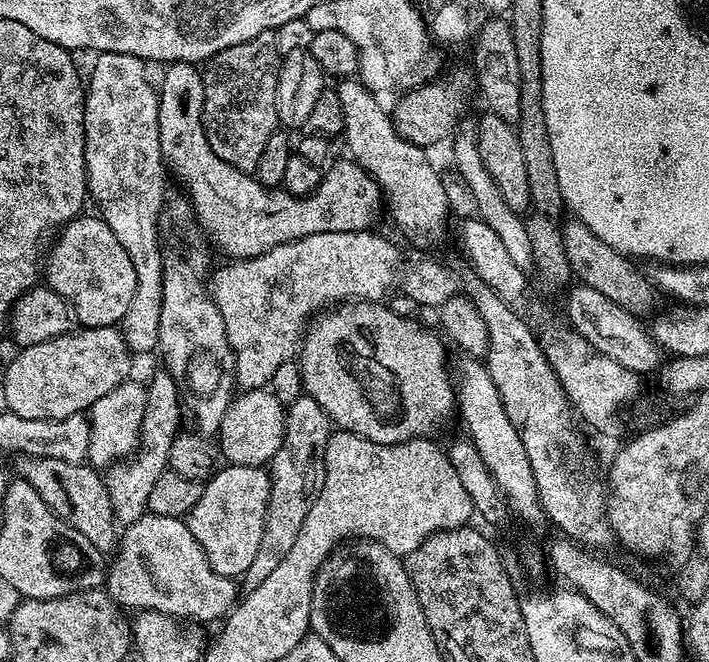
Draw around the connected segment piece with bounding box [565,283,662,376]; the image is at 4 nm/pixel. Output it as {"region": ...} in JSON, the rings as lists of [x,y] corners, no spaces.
{"region":[[[576,284],[566,298],[566,320],[582,338],[614,362],[621,363],[622,366],[631,372],[646,376],[648,372],[657,371],[662,364],[660,355],[662,350],[654,341],[652,336],[644,329],[641,322],[635,315],[632,315],[620,305],[612,302],[607,296],[597,292],[594,288],[584,284]]]}

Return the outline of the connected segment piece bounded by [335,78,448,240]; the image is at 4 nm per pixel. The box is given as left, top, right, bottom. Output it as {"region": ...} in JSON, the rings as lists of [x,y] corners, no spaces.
{"region":[[[344,78],[335,85],[338,98],[344,104],[344,131],[342,140],[348,143],[348,152],[369,176],[376,179],[381,191],[389,198],[392,216],[408,236],[432,240],[444,232],[448,224],[448,192],[432,165],[425,149],[406,142],[396,132],[389,109],[379,104],[377,93],[370,91],[359,79]]]}

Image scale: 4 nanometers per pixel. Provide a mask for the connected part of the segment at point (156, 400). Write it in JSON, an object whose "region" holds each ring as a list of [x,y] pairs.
{"region":[[[160,370],[152,381],[147,381],[146,387],[148,401],[146,414],[142,418],[140,447],[131,458],[119,464],[113,464],[106,472],[110,502],[113,510],[116,511],[117,521],[124,526],[132,524],[148,511],[150,489],[154,487],[154,482],[158,482],[158,478],[162,478],[164,472],[169,471],[170,446],[174,438],[182,431],[182,424],[180,424],[182,392],[176,379],[167,370]]]}

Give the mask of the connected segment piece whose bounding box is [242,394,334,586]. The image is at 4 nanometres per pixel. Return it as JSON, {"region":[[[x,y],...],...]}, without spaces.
{"region":[[[305,394],[287,405],[282,446],[278,446],[278,454],[274,454],[270,461],[272,489],[262,530],[262,546],[258,546],[258,555],[254,562],[250,562],[250,570],[242,577],[245,585],[266,582],[266,577],[276,569],[278,562],[290,554],[290,546],[294,546],[294,538],[298,538],[298,530],[302,530],[302,522],[306,522],[306,514],[321,487],[324,451],[333,431],[334,425],[328,419],[326,410],[314,398]]]}

